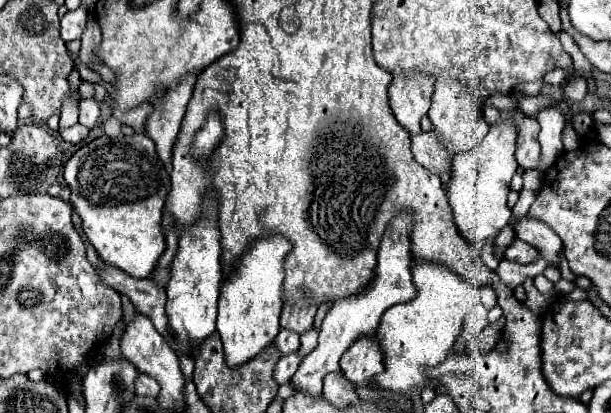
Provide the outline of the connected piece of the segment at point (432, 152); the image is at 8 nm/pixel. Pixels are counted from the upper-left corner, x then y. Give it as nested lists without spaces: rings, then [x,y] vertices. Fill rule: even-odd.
[[[423,131],[419,135],[415,135],[415,139],[411,139],[413,143],[413,155],[417,159],[417,163],[421,163],[425,169],[433,171],[435,175],[443,175],[443,173],[451,173],[451,157],[447,151],[443,151],[443,147],[439,147],[439,139],[435,139],[435,135],[431,135],[431,131]]]

